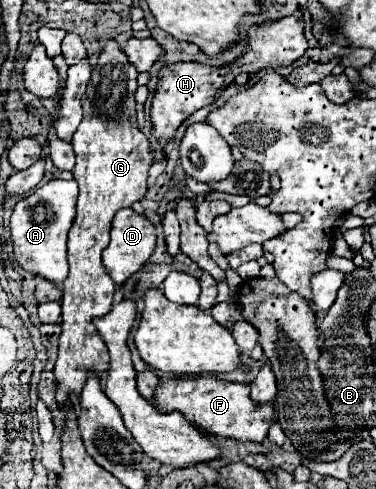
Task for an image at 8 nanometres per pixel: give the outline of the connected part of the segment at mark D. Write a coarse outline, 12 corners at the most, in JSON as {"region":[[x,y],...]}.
{"region":[[133,209],[111,223],[103,265],[119,285],[155,249],[155,227]]}

